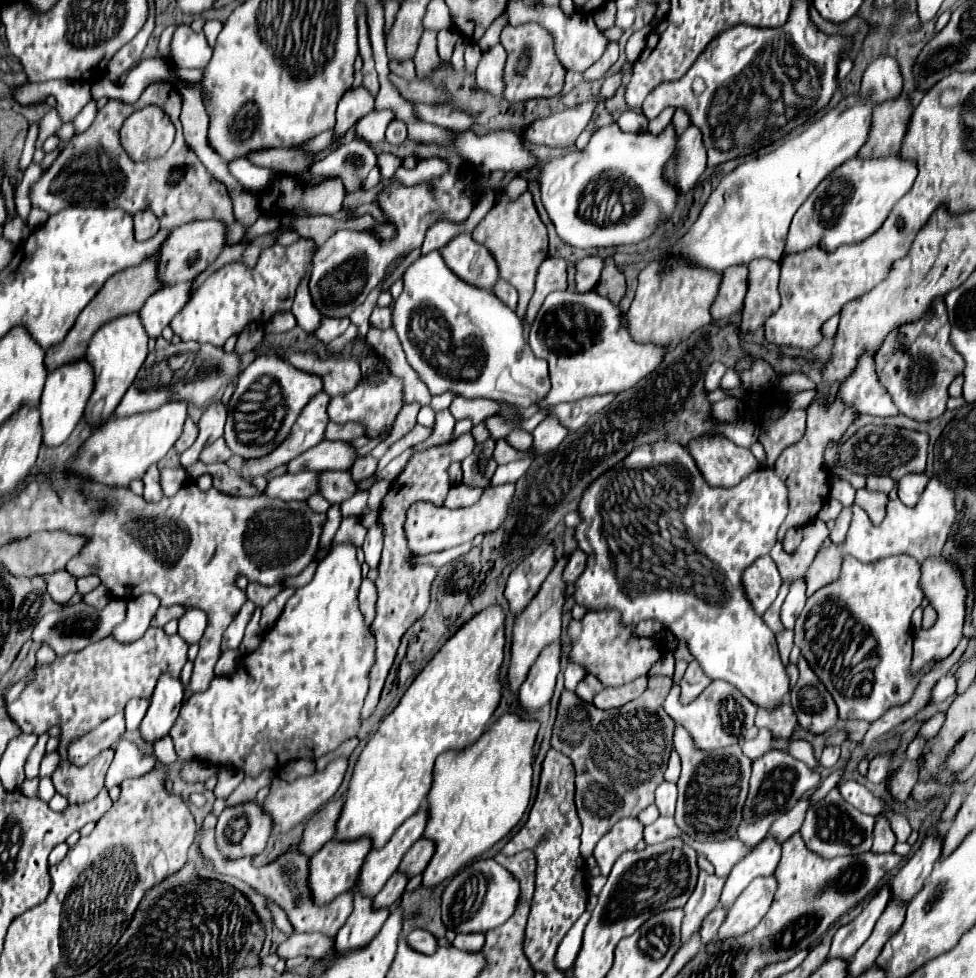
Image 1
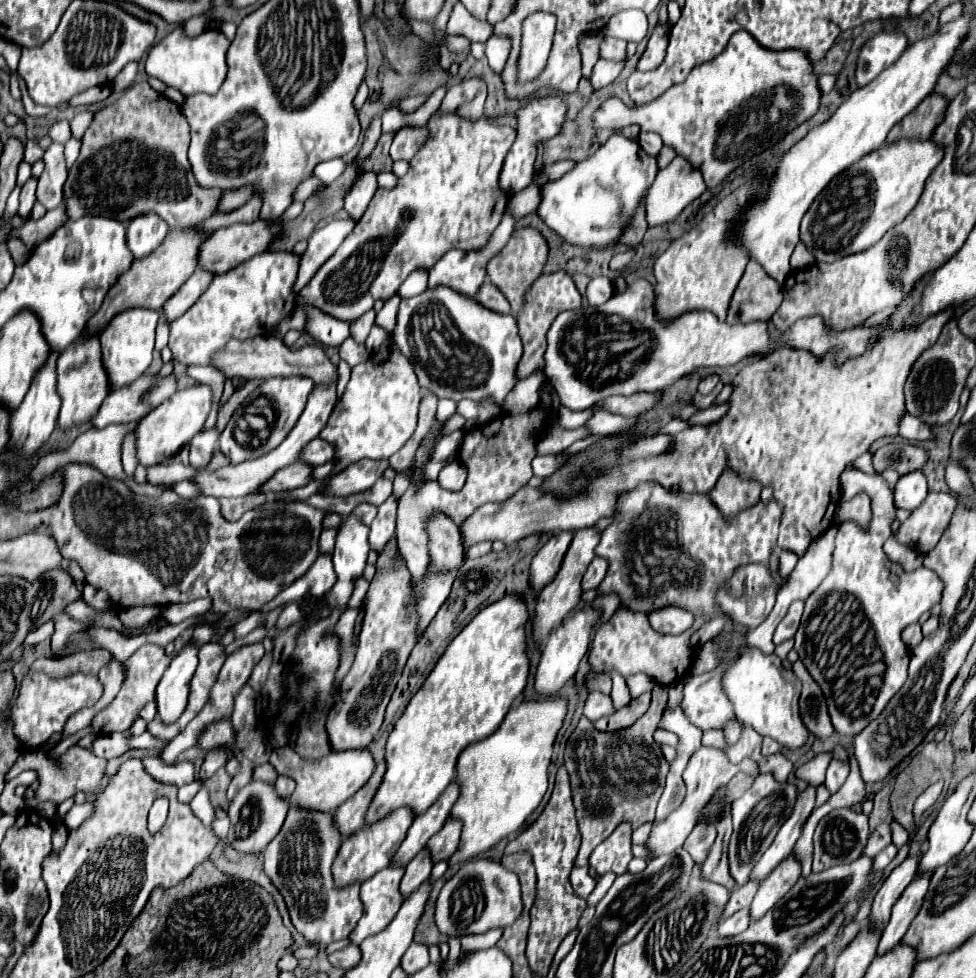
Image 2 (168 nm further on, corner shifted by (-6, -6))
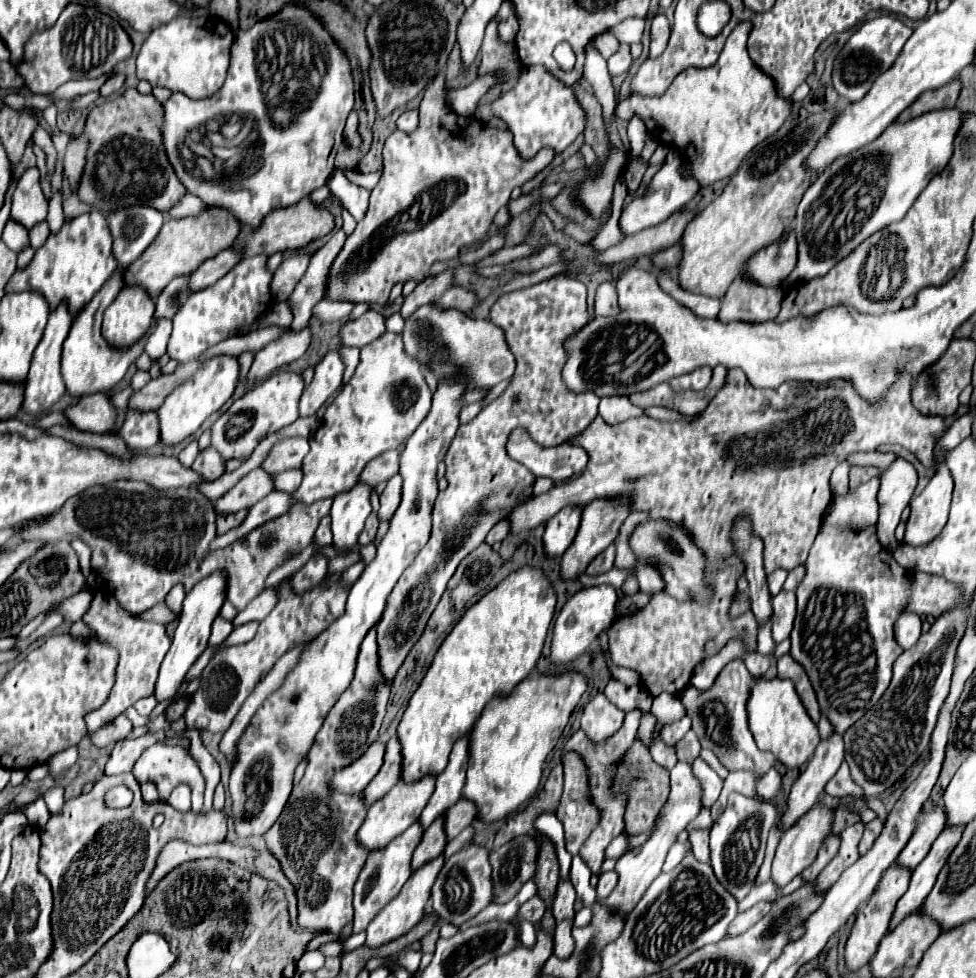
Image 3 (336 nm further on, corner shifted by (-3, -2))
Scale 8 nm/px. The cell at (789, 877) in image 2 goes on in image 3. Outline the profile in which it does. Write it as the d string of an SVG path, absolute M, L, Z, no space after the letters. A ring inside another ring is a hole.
M813 805L813 809L803 819L799 819L787 833L783 833L775 859L773 859L773 871L771 871L771 879L779 889L785 887L795 875L799 875L803 869L807 869L815 861L821 839L825 839L825 835L829 835L831 831L831 823L833 823L833 809Z

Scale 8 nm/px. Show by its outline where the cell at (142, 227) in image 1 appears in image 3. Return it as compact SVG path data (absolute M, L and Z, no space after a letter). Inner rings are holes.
M127 207L109 215L109 227L113 235L113 255L119 263L131 265L157 237L165 223L153 207Z

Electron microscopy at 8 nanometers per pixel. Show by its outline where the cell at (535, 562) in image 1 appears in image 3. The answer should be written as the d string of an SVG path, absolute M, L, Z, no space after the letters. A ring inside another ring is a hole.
M565 507L553 519L549 519L543 535L545 557L561 557L567 551L577 533L579 521L581 521L581 509L577 507Z

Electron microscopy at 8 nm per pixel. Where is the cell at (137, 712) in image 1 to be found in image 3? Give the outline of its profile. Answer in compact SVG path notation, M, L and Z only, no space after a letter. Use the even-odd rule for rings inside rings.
M149 695L149 697L143 697L143 699L139 699L133 707L139 711L139 715L143 715L143 717L149 717L151 715L151 711L155 709L155 705L157 705L157 699L153 697L153 695Z

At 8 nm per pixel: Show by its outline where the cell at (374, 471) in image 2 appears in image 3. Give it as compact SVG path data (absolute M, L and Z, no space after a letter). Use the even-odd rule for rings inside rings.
M385 451L383 455L371 459L359 475L359 483L377 487L381 481L387 481L399 471L399 451Z

